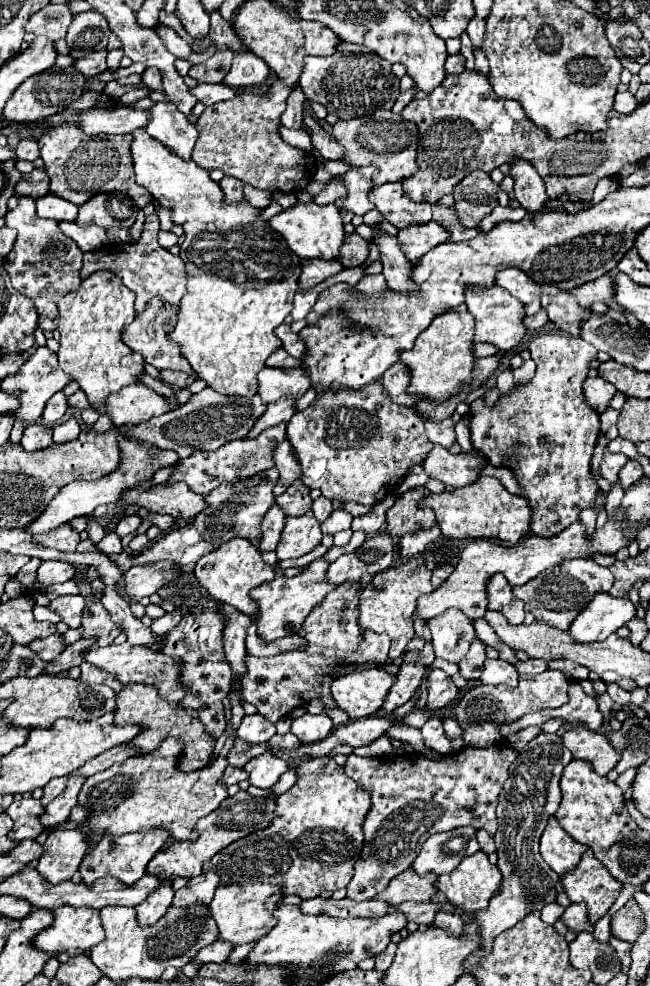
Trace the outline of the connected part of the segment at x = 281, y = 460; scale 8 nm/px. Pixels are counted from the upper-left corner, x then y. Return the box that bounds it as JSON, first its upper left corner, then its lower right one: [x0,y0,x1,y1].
[274,440,302,496]

